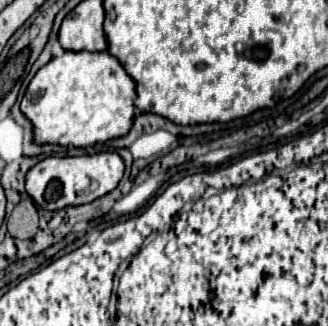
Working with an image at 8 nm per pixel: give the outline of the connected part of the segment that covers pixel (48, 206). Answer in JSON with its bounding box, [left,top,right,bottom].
[27,152,123,210]

